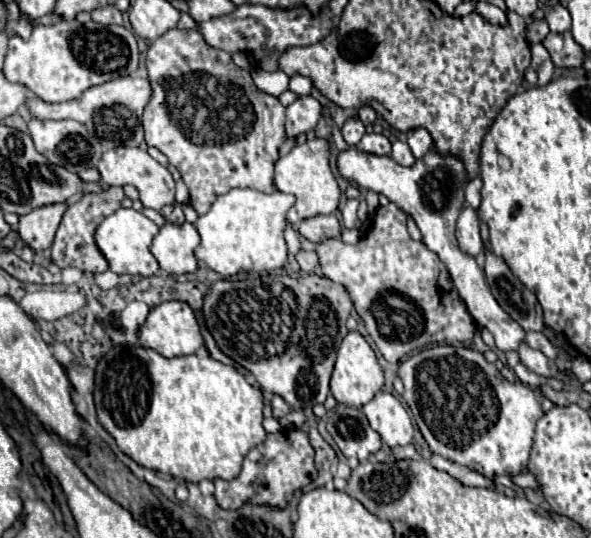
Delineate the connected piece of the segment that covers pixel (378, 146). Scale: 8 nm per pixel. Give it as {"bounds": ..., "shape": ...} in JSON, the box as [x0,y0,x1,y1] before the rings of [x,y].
{"bounds":[358,133,392,155],"shape":[[[368,133],[362,137],[362,141],[358,143],[360,151],[366,153],[374,153],[374,155],[390,155],[392,153],[392,145],[384,135],[376,135],[376,133]]]}

